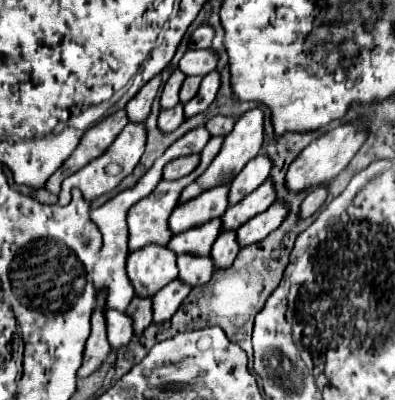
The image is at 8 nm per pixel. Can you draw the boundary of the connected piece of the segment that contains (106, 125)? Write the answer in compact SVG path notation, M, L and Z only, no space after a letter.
M116 111L112 115L108 115L106 119L102 119L98 125L94 125L92 129L88 129L84 133L84 139L80 141L80 145L76 147L76 151L66 159L64 167L60 167L60 171L56 171L56 175L52 175L52 179L48 179L46 189L52 193L60 193L60 185L68 175L74 175L76 171L80 171L82 167L86 167L90 161L94 161L96 157L100 157L118 137L118 133L128 125L128 115L126 111Z

